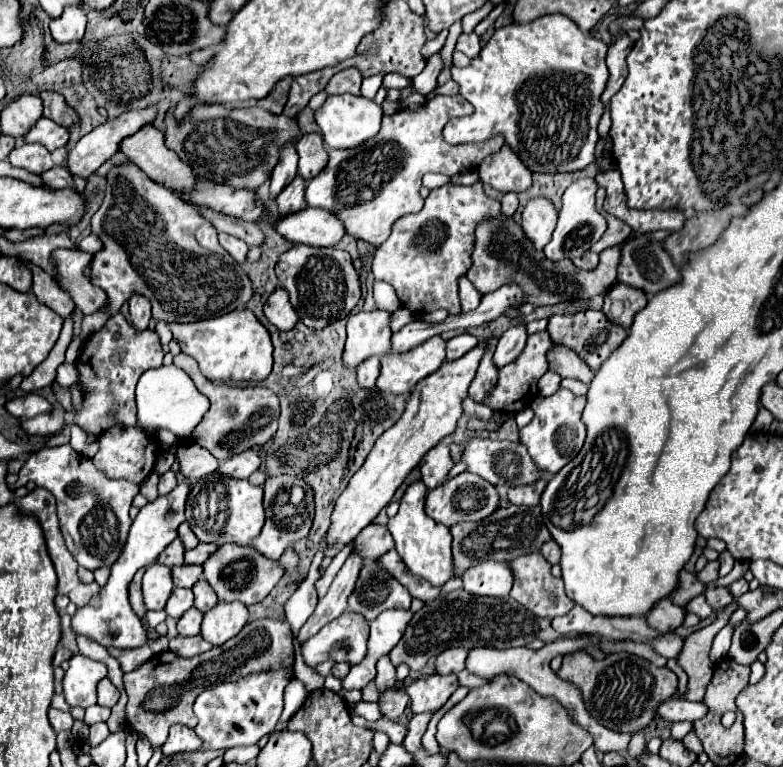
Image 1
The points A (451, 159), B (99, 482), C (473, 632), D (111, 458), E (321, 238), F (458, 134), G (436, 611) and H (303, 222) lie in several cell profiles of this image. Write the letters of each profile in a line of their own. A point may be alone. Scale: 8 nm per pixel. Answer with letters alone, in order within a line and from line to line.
A
B
C G
D
E H
F

